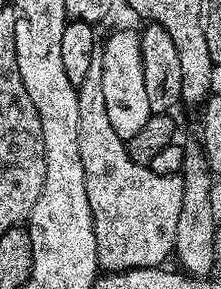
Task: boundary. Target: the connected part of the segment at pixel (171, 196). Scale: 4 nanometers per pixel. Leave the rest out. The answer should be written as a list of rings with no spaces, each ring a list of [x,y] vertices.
[[[95,60],[91,64],[91,72],[87,72],[87,80],[83,80],[83,84],[77,87],[77,95],[79,96],[79,156],[83,160],[83,180],[87,184],[87,204],[91,204],[93,231],[95,232],[95,244],[97,245],[97,265],[105,272],[161,266],[164,263],[164,258],[170,257],[174,253],[179,212],[183,208],[183,180],[180,174],[160,174],[150,170],[146,163],[131,160],[126,139],[121,138],[119,132],[115,132],[115,128],[111,128],[111,119],[107,117],[107,103],[103,96],[100,61]]]

